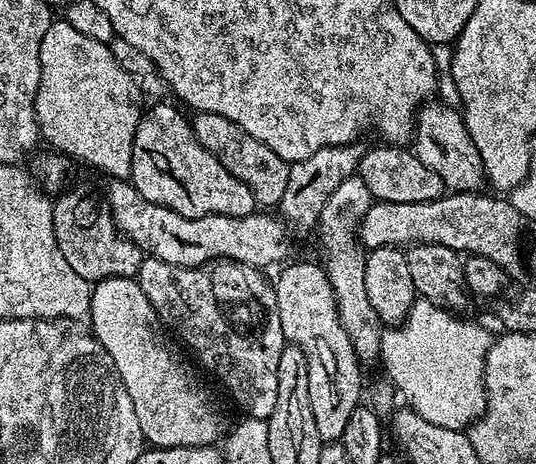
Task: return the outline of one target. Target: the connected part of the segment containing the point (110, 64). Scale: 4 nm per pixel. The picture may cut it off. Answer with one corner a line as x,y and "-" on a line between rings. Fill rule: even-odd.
54,20
40,44
40,68
42,79
34,97
34,111
41,141
63,156
79,158
111,174
111,179
129,179
132,140
144,110
138,107
140,95
132,76
116,64
109,45
76,32
68,21

